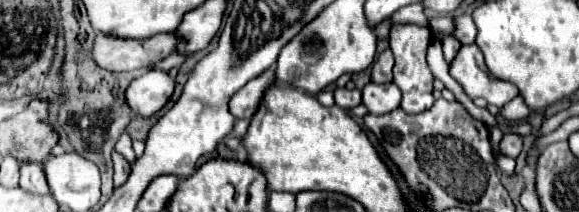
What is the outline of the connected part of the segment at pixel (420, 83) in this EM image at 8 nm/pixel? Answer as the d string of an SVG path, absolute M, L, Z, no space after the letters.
M401 24L401 26L393 26L391 28L391 38L389 38L389 46L395 54L395 66L393 66L393 82L399 86L401 90L401 108L407 114L419 114L425 112L433 106L435 98L433 98L433 76L427 68L425 62L425 52L427 46L431 44L431 32L429 28L421 28L415 24Z

